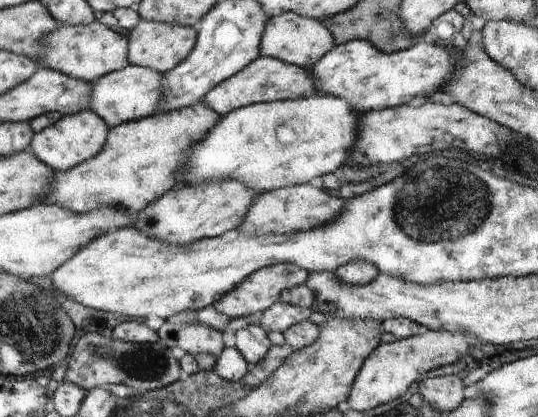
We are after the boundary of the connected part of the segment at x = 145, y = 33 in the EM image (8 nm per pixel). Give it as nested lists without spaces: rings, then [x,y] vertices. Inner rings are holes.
[[[141,19],[138,25],[130,30],[127,39],[130,48],[128,54],[129,63],[135,66],[153,68],[165,74],[181,64],[194,51],[198,32],[197,27],[192,28],[191,26],[180,26],[165,22],[150,22]]]

